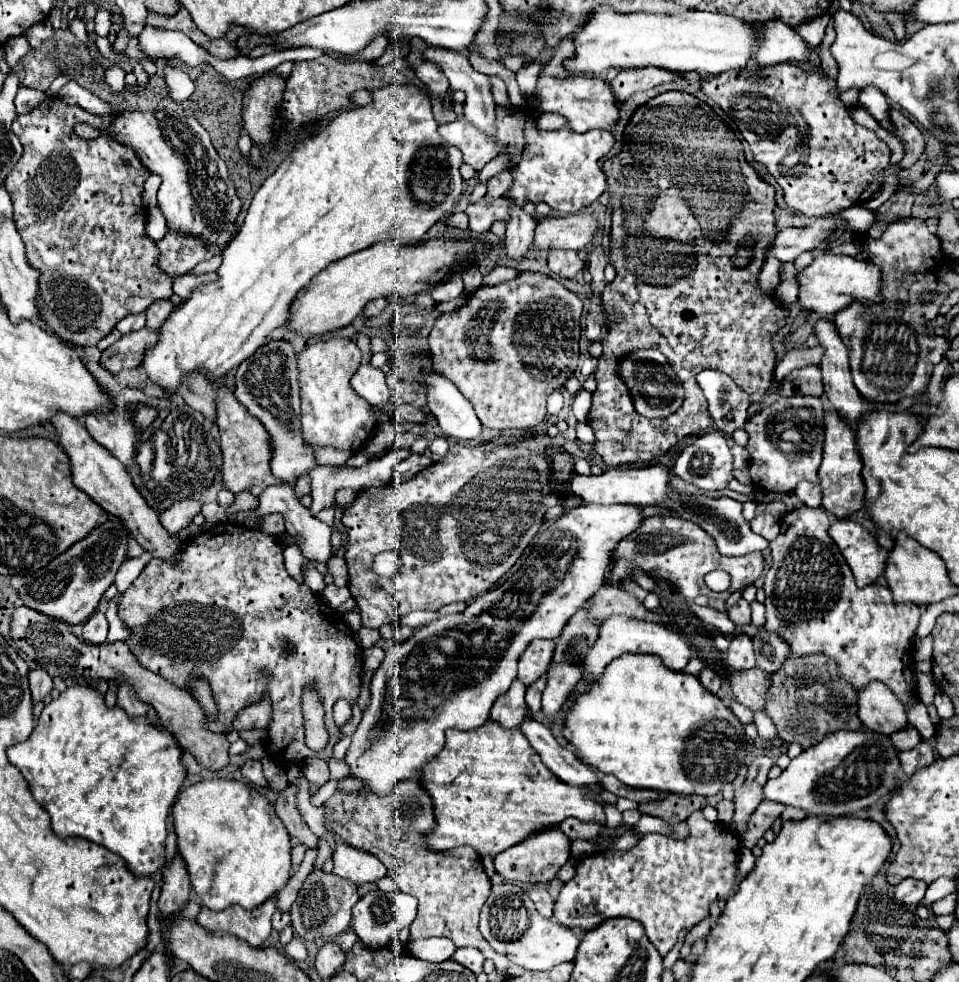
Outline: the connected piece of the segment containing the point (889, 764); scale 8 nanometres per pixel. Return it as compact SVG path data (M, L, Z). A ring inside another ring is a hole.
M841 730L827 734L819 744L803 750L797 758L791 760L781 776L767 780L763 798L801 808L809 816L853 816L891 794L897 788L899 770L899 750L891 744L889 736L881 736L869 730Z

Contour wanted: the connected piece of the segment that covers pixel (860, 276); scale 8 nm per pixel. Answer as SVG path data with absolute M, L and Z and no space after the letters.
M821 254L801 274L795 272L793 264L783 264L781 278L785 280L785 278L793 278L793 276L799 278L799 304L821 316L833 316L839 310L851 306L853 302L861 302L865 306L875 306L875 304L883 302L879 268L871 262L861 262L851 256Z

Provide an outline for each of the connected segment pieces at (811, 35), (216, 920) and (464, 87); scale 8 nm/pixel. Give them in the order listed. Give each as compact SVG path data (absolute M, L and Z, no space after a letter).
M829 14L819 16L817 20L807 20L801 26L795 26L795 32L809 44L809 48L819 48L825 38L825 28L829 24Z
M275 896L253 910L245 910L241 906L231 906L219 914L203 908L197 922L207 930L229 932L249 946L261 946L265 938L271 934L271 916L275 912Z
M425 48L423 60L435 62L445 72L445 76L449 78L451 88L465 92L465 96L467 96L465 98L465 110L463 110L465 118L469 122L473 122L479 130L493 136L495 134L495 102L493 102L493 94L491 94L491 88L489 88L489 78L485 74L473 70L465 52L445 52L443 48Z

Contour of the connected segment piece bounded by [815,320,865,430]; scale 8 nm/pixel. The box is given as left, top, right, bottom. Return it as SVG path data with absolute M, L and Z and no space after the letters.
M819 320L815 324L815 336L819 340L821 346L825 346L825 356L821 360L821 372L823 372L823 390L825 390L825 396L831 404L831 408L835 412L841 412L841 416L845 416L845 420L849 420L849 424L853 424L853 430L857 430L857 424L861 420L861 414L863 414L863 396L857 392L853 380L851 380L851 372L849 372L849 356L847 356L847 348L845 344L841 342L839 334L837 334L837 328L833 322L829 320Z

